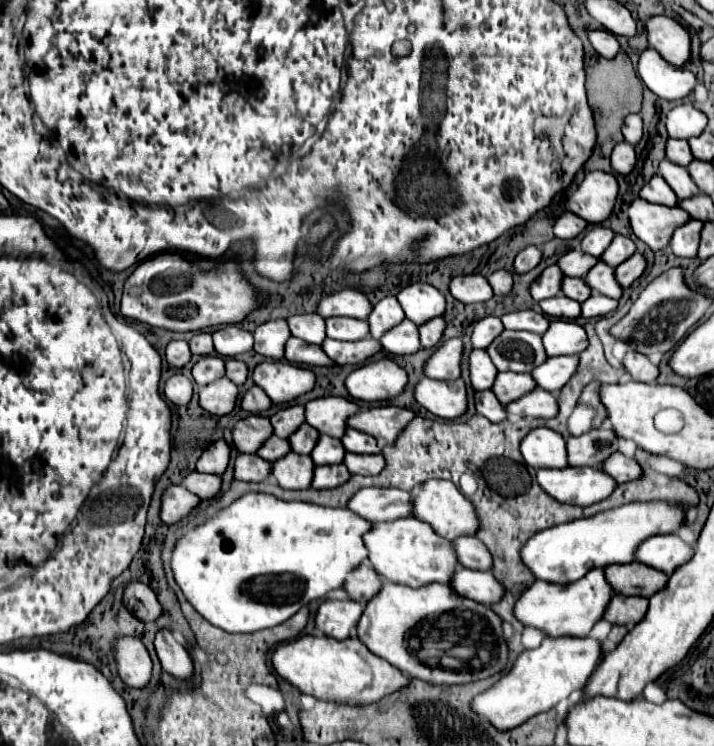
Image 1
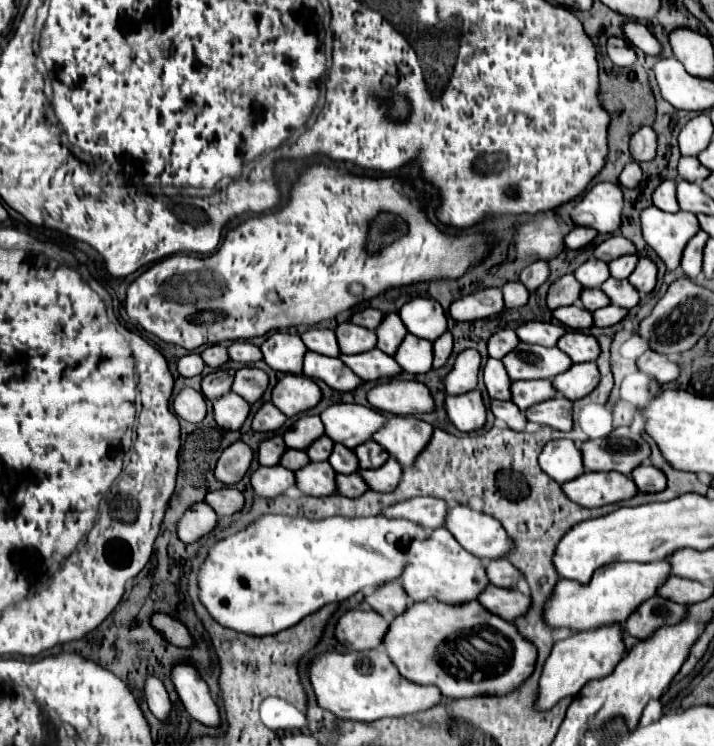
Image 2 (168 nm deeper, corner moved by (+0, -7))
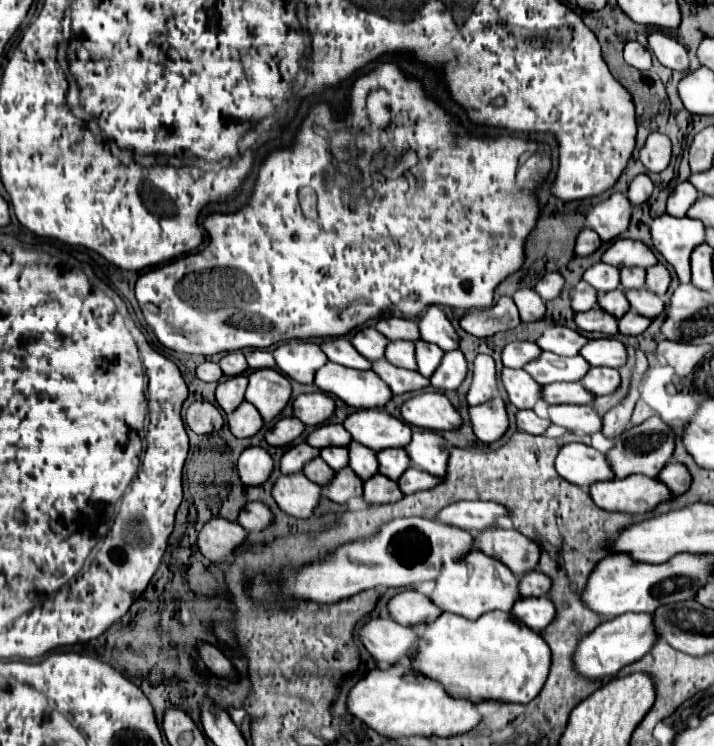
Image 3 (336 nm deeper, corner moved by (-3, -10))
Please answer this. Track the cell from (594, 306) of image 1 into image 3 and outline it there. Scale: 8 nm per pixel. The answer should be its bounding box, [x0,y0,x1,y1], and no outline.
[618,311,650,335]

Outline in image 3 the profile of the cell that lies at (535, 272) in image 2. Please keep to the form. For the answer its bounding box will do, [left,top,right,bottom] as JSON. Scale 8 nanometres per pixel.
[534,271,564,301]

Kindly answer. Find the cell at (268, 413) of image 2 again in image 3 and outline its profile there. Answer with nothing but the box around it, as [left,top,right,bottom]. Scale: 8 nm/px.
[266,417,304,447]

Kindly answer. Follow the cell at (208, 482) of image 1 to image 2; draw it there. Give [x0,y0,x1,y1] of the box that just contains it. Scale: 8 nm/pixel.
[205,488,245,516]

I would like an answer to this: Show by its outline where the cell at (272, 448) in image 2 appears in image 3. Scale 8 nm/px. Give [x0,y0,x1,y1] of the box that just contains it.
[280,443,318,473]

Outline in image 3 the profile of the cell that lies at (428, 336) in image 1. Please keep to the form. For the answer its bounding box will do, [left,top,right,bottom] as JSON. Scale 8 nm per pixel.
[430,349,468,391]

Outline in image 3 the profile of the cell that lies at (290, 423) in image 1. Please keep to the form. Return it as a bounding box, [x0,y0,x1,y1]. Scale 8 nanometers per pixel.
[306,423,352,449]

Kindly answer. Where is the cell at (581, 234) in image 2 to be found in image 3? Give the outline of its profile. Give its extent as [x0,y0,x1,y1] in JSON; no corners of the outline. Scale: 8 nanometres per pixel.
[576,229,602,257]

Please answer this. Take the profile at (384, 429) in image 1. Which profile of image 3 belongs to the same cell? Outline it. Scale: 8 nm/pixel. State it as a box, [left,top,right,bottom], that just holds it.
[408,431,448,477]

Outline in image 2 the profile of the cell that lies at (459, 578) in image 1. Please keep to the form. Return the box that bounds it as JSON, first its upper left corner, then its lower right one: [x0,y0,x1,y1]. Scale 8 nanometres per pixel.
[479,586,531,622]

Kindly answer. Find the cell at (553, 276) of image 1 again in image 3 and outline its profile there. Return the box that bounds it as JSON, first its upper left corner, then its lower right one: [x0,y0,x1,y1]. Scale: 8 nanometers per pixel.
[570,281,596,311]

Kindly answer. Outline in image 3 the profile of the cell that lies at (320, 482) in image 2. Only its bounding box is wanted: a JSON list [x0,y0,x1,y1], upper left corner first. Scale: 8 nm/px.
[322,467,362,505]

